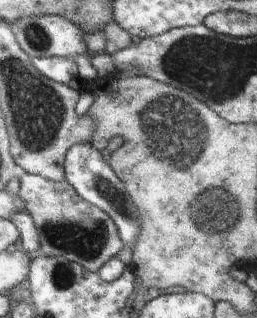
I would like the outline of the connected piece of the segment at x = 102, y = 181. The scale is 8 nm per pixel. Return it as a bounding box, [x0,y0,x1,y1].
[64,142,140,250]

